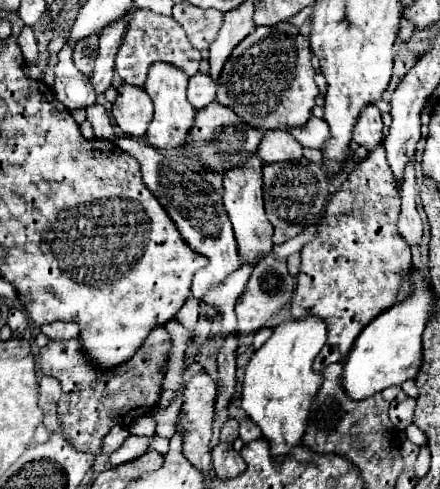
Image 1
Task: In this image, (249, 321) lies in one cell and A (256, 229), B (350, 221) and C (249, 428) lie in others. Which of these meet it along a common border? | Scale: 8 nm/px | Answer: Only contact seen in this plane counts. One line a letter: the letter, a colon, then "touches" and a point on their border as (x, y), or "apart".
A: touches (262, 257)
B: touches (294, 290)
C: apart

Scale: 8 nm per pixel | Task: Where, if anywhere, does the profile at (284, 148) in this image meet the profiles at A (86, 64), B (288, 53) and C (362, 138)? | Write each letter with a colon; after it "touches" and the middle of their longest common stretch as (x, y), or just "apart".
A: apart
B: touches (276, 128)
C: apart

